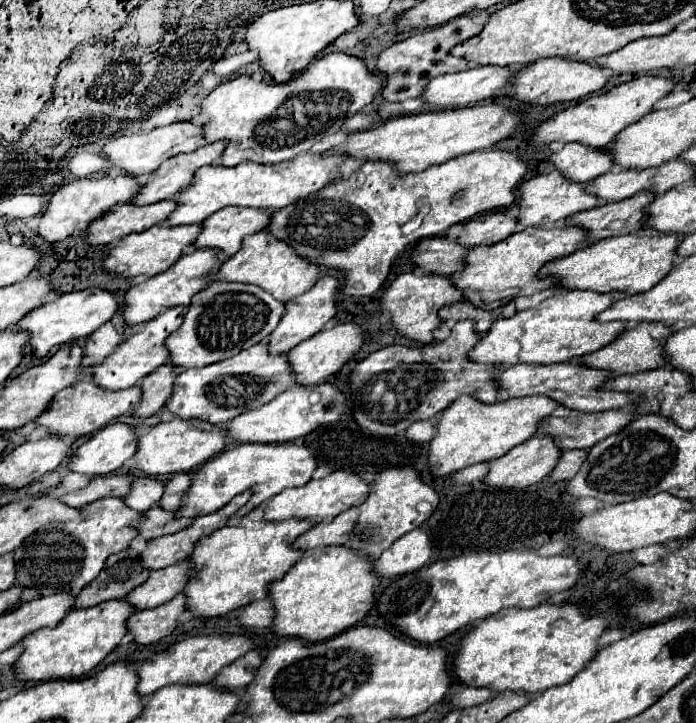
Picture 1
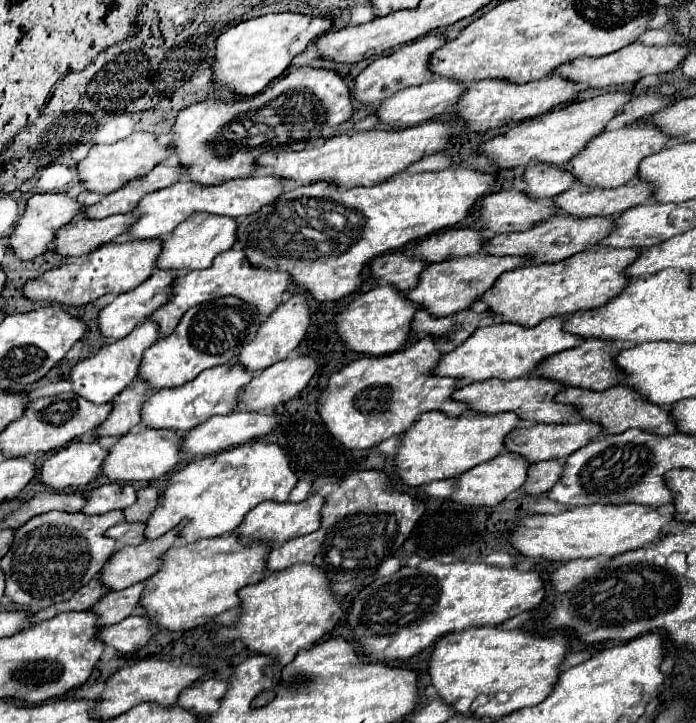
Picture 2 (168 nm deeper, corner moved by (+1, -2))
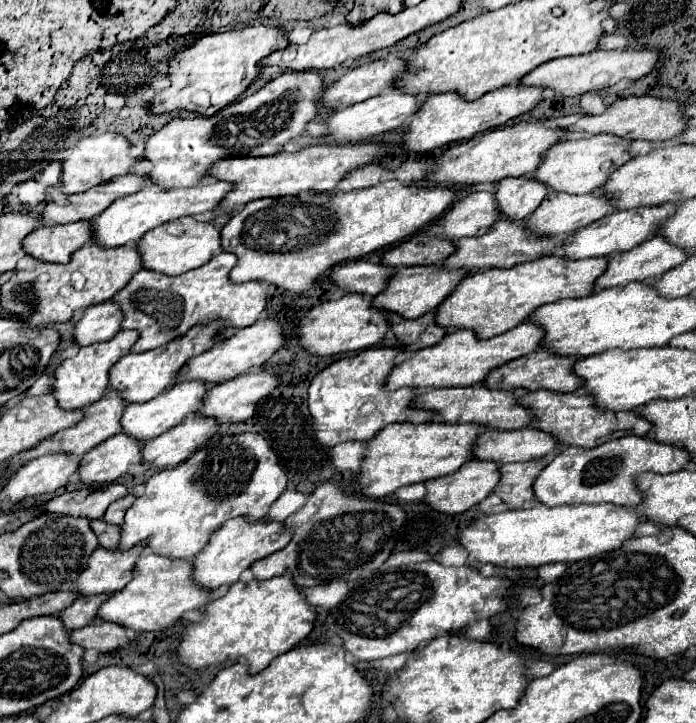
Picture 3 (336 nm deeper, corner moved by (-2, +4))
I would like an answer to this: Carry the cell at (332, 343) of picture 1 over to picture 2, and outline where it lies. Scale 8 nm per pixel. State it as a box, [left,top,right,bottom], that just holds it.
[241,356,319,410]

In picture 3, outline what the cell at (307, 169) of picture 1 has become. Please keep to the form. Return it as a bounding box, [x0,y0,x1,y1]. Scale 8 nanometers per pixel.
[92,180,232,248]

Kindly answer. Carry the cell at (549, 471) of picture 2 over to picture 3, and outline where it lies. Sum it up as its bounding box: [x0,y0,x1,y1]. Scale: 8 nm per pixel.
[492,462,544,508]

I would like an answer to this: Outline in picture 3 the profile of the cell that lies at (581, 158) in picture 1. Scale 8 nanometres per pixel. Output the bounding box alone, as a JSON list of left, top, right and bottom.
[494,176,548,222]

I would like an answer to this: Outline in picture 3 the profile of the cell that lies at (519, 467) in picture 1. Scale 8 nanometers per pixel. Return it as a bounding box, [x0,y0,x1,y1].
[422,460,500,514]

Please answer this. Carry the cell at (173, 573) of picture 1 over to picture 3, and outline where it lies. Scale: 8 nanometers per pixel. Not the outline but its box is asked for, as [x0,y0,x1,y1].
[56,594,106,630]

